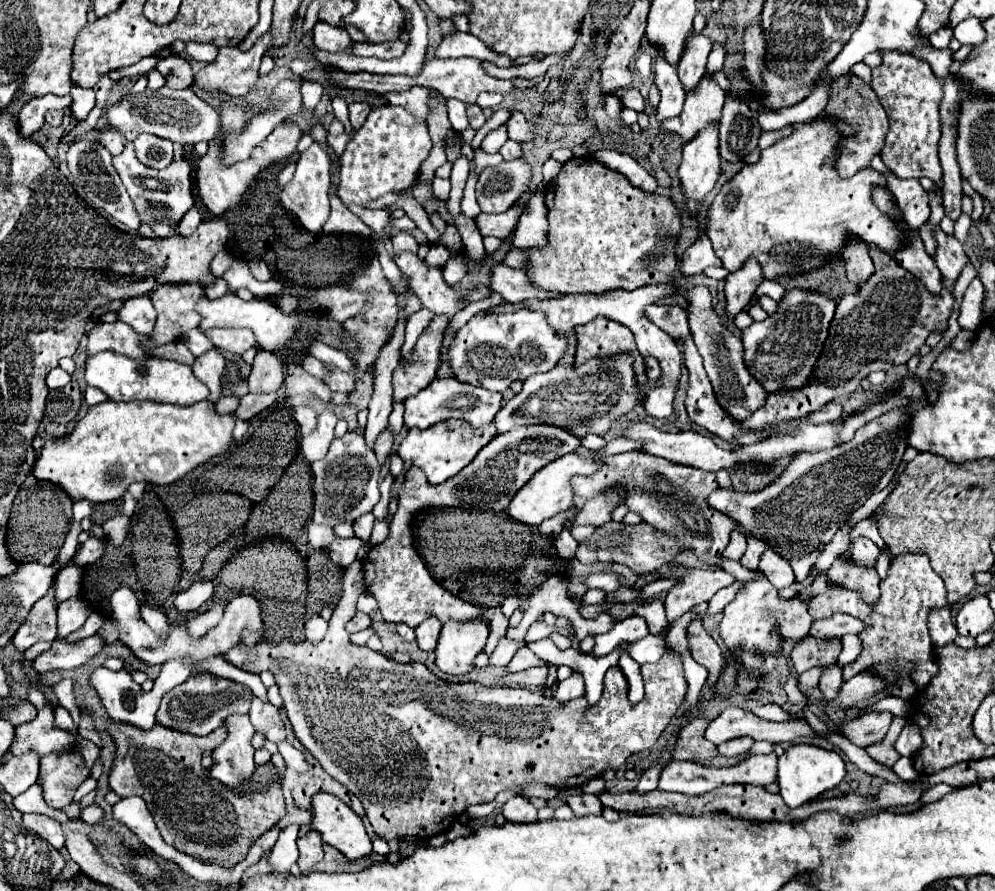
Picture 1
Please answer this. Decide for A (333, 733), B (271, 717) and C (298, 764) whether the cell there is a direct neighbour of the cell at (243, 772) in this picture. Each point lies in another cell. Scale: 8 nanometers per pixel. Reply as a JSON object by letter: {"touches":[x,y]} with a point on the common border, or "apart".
{"A":"apart","B":{"touches":[251,723]},"C":"apart"}

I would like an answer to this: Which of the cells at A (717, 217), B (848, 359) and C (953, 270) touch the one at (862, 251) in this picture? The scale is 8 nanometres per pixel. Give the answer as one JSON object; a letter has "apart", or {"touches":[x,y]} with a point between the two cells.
{"A":{"touches":[857,237]},"B":{"touches":[873,266]},"C":"apart"}

